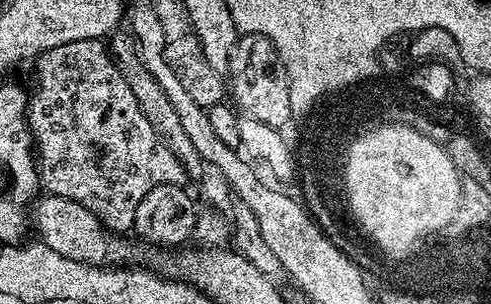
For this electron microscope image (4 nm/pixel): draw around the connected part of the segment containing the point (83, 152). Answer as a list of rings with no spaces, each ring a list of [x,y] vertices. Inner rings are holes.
[[[87,38],[50,48],[35,59],[34,65],[36,87],[31,87],[28,99],[28,129],[34,139],[43,189],[49,194],[66,196],[66,200],[78,200],[82,208],[90,208],[90,212],[94,212],[107,230],[131,231],[134,212],[138,212],[138,204],[146,192],[162,184],[181,185],[186,178],[183,164],[160,141],[150,126],[150,120],[146,120],[142,108],[138,108],[138,100],[134,100],[134,92],[130,92],[130,84],[126,84],[122,72],[118,72],[103,41]]]

